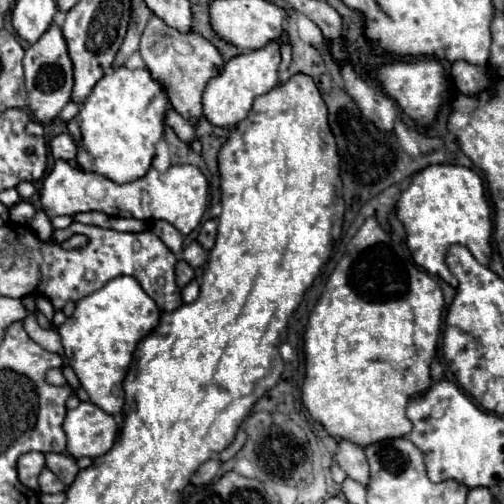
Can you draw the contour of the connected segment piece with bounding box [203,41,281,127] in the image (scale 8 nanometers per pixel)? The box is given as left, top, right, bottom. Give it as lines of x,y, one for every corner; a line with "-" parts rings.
269,41
261,49
229,59
223,71
217,77
213,77
205,87
205,93
203,93
205,119
217,127
235,127
239,121
243,121
251,111
253,99
259,95
265,95
277,85
279,63
281,63
281,53
279,53
277,41

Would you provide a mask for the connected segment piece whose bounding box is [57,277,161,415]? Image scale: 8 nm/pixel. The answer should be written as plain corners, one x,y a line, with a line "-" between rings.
115,277
99,291
77,301
73,315
57,329
65,347
65,357
73,367
91,403
105,413
119,415
125,405
123,379
137,343
159,325
161,313
155,301
133,277

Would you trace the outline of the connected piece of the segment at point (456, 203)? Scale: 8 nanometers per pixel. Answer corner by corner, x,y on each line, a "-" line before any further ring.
427,165
413,175
409,187
401,193
395,211
405,227
407,247
413,253
413,261
427,273
451,283
451,287
457,285
457,279
445,265
449,245
465,245
479,263
489,263
493,231
491,209
485,199
483,181
475,171
461,165

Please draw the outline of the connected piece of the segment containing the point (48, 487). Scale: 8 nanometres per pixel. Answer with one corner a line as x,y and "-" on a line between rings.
43,469
43,473
39,475
39,489
41,493
61,493
65,491
65,485
49,469

